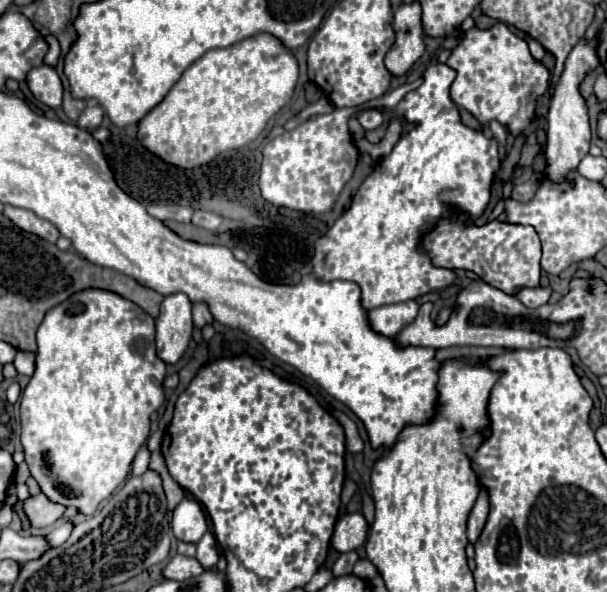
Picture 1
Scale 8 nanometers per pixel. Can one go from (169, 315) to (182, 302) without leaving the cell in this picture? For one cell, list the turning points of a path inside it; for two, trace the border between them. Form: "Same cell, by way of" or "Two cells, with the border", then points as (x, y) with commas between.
Same cell, by way of (172, 309)

